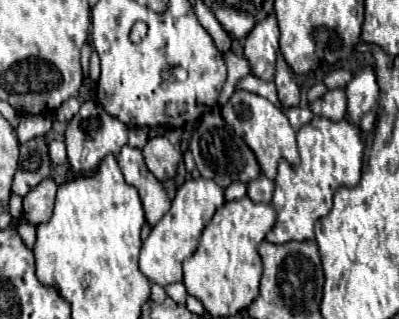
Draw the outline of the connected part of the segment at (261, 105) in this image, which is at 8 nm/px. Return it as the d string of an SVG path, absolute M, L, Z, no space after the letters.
M236 90L230 96L230 100L222 106L222 118L248 144L248 148L254 152L254 156L258 160L262 174L268 176L270 180L274 180L278 162L282 158L288 160L292 166L300 164L300 156L298 156L298 148L296 148L296 132L292 130L286 114L280 108L276 108L270 100L266 100L258 94L252 94L252 92Z

